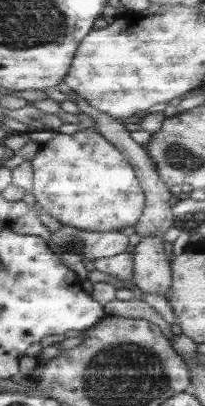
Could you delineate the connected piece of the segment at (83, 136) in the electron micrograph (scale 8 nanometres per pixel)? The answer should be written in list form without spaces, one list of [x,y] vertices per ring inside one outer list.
[[[79,129],[73,134],[57,133],[40,147],[32,163],[32,193],[38,200],[37,206],[62,224],[88,231],[122,231],[124,227],[135,227],[145,211],[145,190],[141,186],[137,170],[125,154],[98,130]]]

